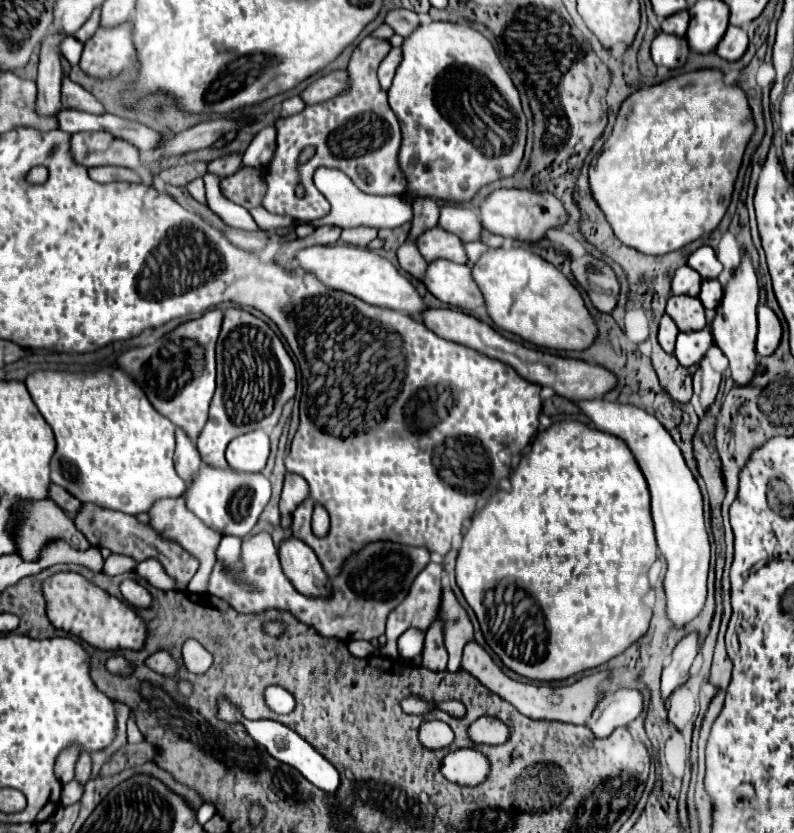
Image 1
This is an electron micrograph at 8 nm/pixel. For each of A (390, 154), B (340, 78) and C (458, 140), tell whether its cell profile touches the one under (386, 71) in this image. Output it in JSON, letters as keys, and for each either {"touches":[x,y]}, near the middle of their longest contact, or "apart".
{"A":{"touches":[376,71]},"B":"apart","C":{"touches":[397,68]}}

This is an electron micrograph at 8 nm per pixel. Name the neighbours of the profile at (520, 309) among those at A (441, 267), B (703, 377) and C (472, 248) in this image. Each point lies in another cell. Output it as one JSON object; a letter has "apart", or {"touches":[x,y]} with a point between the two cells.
{"A":{"touches":[477,287]},"B":"apart","C":{"touches":[480,255]}}

